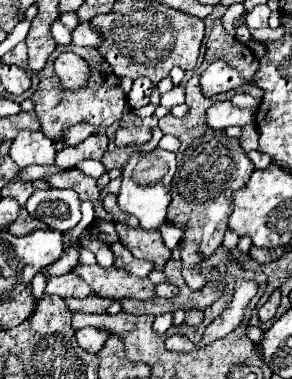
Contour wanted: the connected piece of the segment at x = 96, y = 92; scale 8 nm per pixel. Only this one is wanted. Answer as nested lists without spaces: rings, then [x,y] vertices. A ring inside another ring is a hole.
[[[69,44],[69,46],[57,46],[57,54],[53,52],[49,56],[47,66],[39,72],[39,80],[41,80],[39,88],[31,96],[31,100],[35,102],[35,112],[37,112],[39,120],[41,120],[41,132],[47,138],[55,138],[57,140],[63,130],[67,130],[69,126],[73,126],[77,122],[85,121],[94,126],[107,128],[107,126],[117,124],[121,120],[123,108],[127,106],[127,98],[125,98],[125,92],[119,86],[119,78],[113,74],[113,70],[105,62],[105,58],[101,58],[95,48],[73,46],[73,44]],[[61,52],[73,52],[73,54],[81,56],[89,64],[89,68],[91,68],[91,76],[89,76],[87,84],[81,86],[79,90],[65,90],[61,86],[61,80],[55,74],[53,62],[55,62],[55,58]]]

